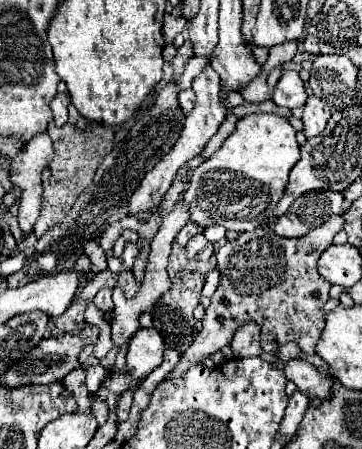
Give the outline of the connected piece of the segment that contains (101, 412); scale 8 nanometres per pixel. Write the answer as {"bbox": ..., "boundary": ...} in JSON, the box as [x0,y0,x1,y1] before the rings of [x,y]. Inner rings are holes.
{"bbox":[91,398,109,426],"boundary":[[[94,398],[92,400],[91,406],[92,406],[91,413],[96,418],[98,425],[101,426],[105,424],[109,414],[109,410],[107,409],[108,408],[107,403],[103,402],[99,398]]]}

